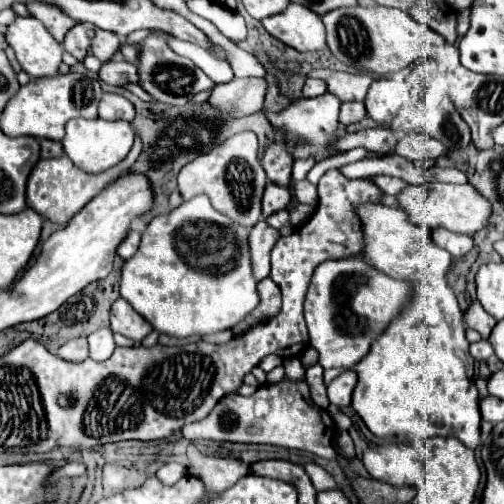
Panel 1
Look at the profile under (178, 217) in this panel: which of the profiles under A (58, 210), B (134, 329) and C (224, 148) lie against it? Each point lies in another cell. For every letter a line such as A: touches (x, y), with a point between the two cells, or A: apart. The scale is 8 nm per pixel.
A: apart
B: touches (137, 311)
C: touches (217, 209)

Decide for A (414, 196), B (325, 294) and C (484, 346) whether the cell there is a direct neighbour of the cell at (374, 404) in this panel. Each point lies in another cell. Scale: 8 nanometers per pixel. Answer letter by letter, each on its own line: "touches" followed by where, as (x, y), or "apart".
A: touches (412, 220)
B: touches (396, 316)
C: touches (471, 354)

